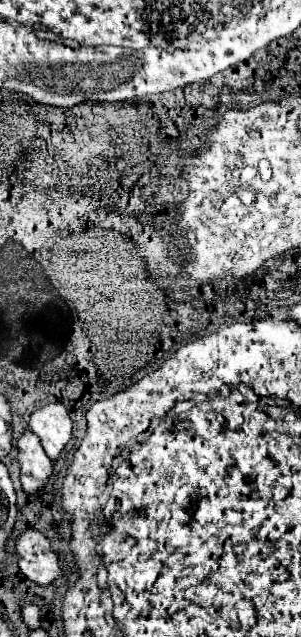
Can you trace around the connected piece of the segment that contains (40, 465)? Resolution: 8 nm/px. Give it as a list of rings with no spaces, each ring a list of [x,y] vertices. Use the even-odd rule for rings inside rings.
[[[32,431],[22,433],[18,439],[18,461],[22,465],[22,489],[28,497],[42,497],[46,479],[52,475],[52,461],[46,457],[38,437]]]

